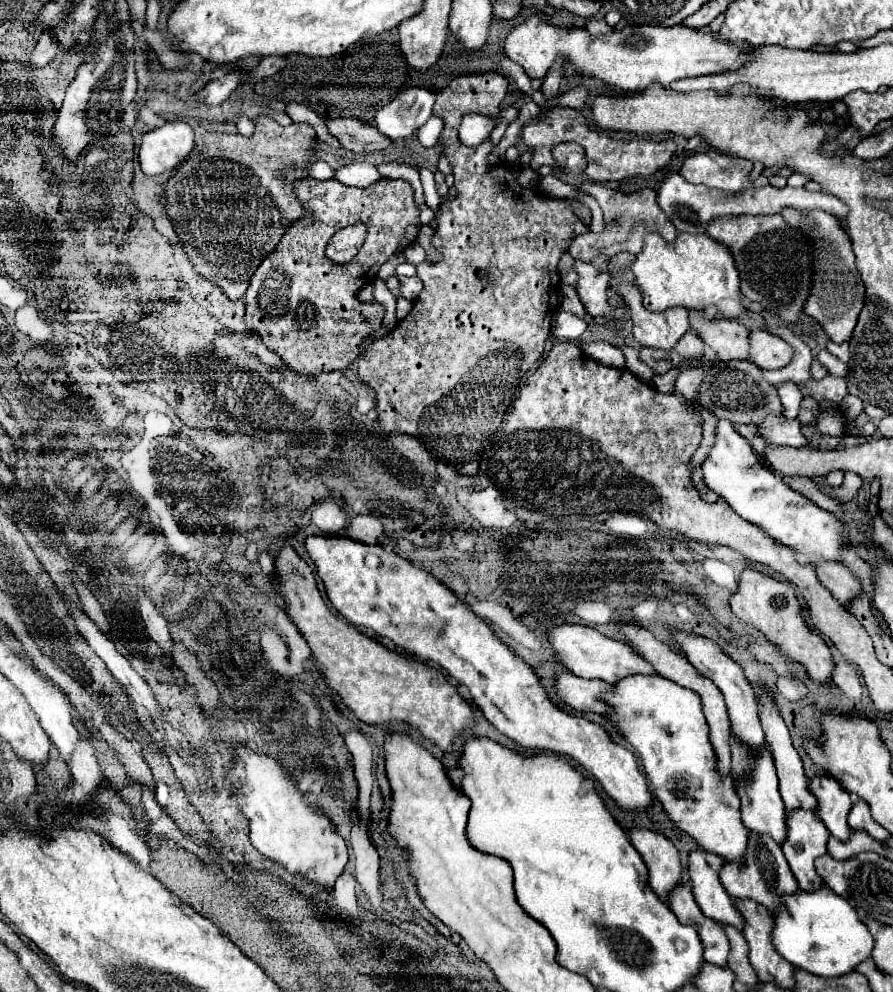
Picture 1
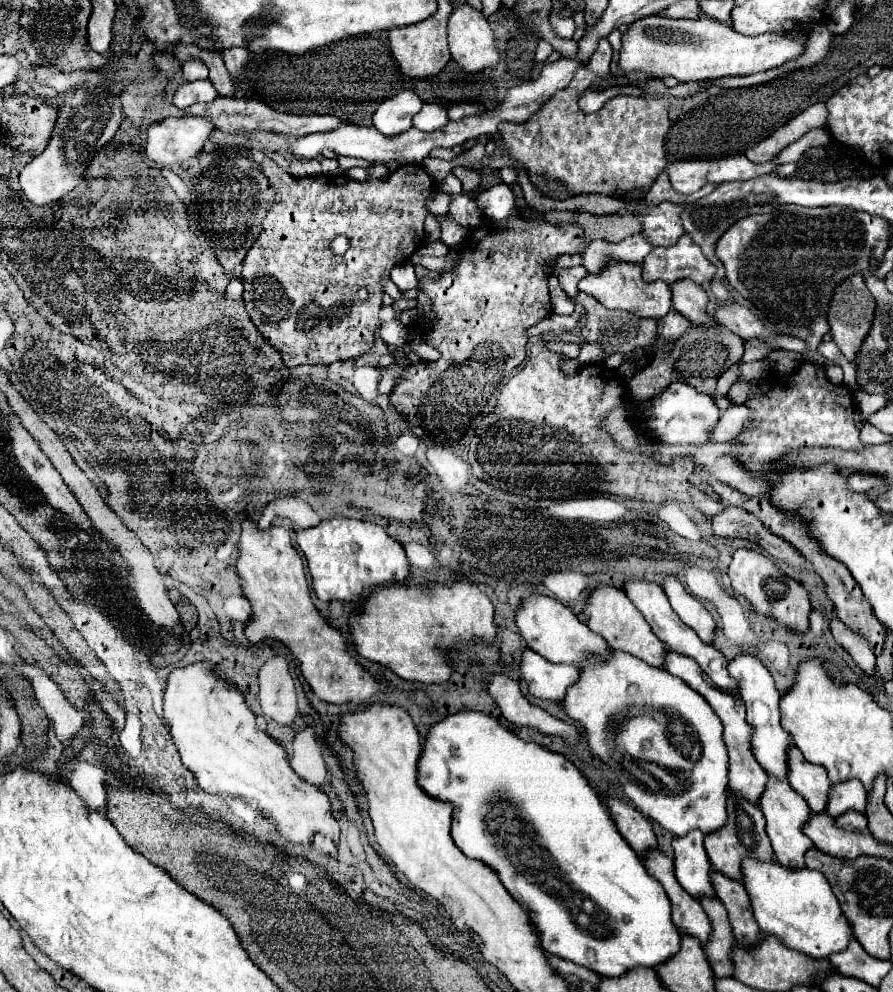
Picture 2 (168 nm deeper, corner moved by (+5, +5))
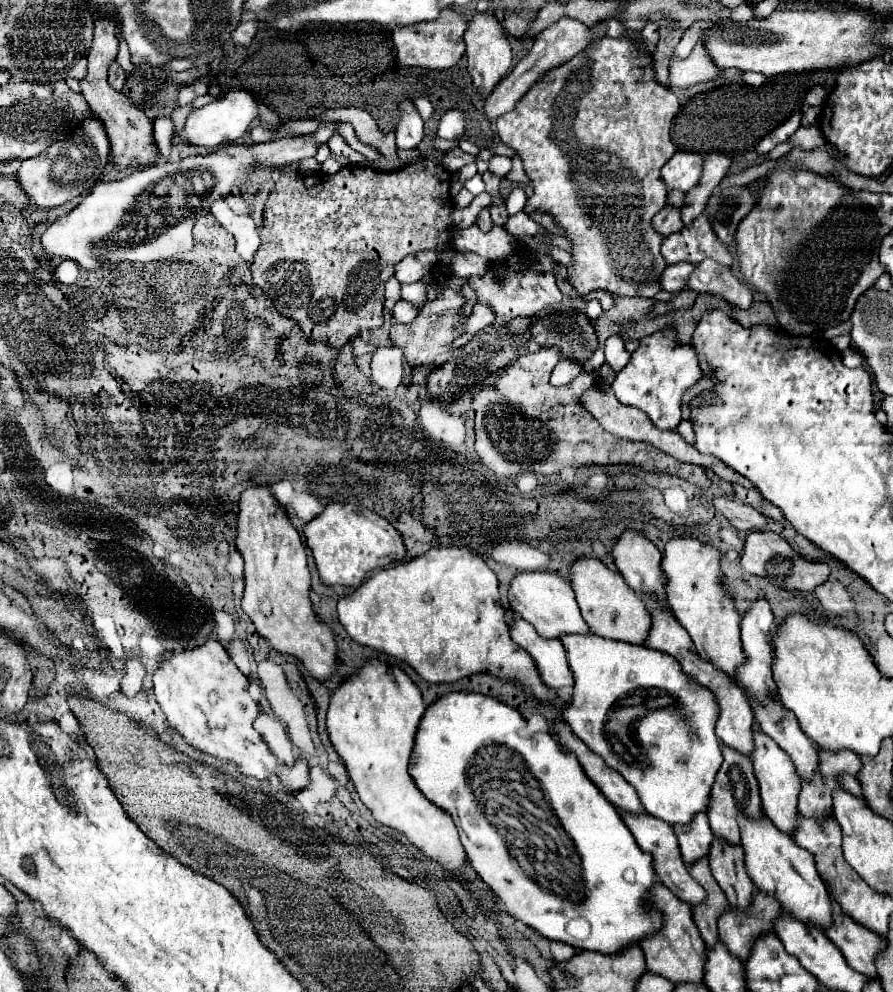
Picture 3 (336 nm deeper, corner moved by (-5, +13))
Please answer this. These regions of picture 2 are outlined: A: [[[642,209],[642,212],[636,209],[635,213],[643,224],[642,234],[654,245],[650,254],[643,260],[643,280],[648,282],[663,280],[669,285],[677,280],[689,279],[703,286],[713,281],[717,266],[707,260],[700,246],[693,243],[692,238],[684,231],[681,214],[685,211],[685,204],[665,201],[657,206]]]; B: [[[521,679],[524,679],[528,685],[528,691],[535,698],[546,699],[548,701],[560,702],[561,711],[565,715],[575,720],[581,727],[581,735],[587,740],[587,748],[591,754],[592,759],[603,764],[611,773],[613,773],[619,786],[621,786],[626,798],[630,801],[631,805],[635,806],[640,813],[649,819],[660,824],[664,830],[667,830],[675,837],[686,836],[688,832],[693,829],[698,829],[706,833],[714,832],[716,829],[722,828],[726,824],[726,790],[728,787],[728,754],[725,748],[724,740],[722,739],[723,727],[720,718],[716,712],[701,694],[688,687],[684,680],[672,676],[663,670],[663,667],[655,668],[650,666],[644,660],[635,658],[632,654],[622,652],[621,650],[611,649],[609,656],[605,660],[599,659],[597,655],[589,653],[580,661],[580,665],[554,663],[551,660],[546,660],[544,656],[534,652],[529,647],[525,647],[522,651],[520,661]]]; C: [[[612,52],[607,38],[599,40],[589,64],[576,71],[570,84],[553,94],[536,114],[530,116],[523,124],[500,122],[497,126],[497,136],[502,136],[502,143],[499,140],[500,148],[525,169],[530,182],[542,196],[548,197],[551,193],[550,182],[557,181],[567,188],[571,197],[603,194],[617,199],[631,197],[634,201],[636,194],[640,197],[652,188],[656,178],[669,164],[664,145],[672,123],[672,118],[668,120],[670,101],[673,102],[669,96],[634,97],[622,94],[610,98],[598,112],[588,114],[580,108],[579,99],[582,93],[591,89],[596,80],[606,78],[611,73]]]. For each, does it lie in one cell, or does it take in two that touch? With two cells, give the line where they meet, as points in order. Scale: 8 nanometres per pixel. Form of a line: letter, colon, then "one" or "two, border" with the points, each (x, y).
A: two, border (684, 232), (672, 245), (654, 247)
B: two, border (577, 665), (578, 673), (576, 679), (567, 688), (560, 702)
C: one

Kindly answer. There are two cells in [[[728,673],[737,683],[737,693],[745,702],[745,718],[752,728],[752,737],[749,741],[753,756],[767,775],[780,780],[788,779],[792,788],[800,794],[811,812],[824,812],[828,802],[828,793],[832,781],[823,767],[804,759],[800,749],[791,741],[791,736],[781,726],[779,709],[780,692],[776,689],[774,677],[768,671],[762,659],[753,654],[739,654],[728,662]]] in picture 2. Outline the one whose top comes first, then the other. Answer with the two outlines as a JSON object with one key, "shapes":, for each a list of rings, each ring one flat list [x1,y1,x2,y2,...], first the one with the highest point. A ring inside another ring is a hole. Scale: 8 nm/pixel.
{"shapes":[[[739,654,728,662,728,673,731,679,737,683,737,693,745,702,745,718,749,727,752,728,752,737,749,741,753,756,767,775,786,780,788,766,786,756,789,745,792,743,791,736,781,726,779,709,780,692,776,689,774,677,768,671,762,659,753,654]],[[792,742,786,756,788,766,787,779,792,788,800,794,811,812,824,812,828,802,828,793,832,781,823,767,804,759,800,749]]]}

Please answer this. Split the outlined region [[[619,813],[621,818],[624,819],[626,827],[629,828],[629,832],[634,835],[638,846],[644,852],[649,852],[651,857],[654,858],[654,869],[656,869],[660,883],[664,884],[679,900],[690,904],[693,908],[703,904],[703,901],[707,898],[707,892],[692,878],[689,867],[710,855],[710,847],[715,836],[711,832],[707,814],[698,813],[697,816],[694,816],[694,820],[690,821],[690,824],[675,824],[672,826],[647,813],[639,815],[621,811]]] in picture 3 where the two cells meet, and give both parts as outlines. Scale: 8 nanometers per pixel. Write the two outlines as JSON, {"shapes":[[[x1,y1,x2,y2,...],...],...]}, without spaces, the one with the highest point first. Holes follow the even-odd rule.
{"shapes":[[[621,811,619,813,621,818,624,819,626,827,629,828,629,832,634,835,638,846,644,852,649,852,651,857,654,858,654,869,656,869,657,878,660,883,664,884,679,900,690,904,693,908,703,904,703,901,707,898,707,892,690,875,689,867,686,866,682,859,678,840,672,825,647,813,639,815,627,814]],[[698,813,690,824,675,824,672,827,687,867,710,855,710,847,715,836,711,832,707,814]]]}

